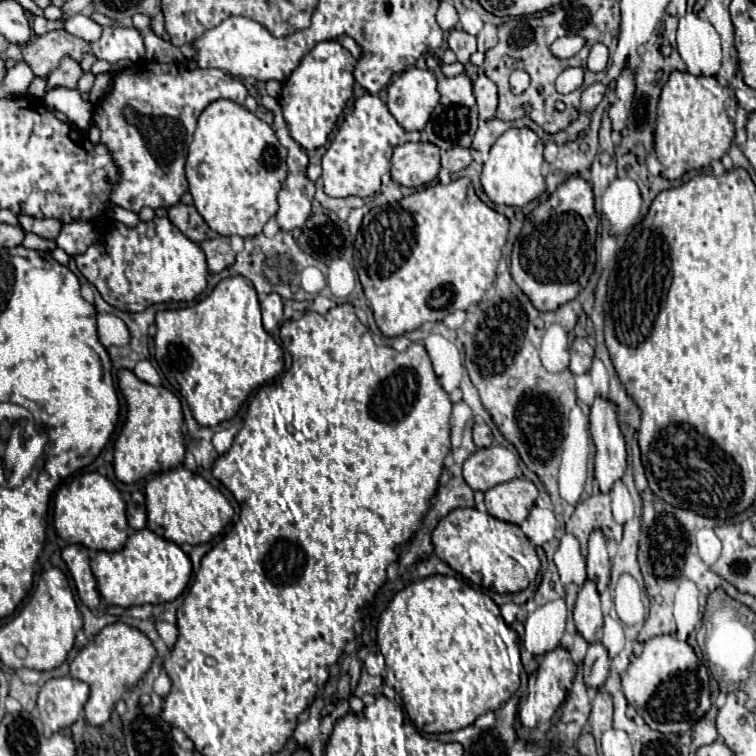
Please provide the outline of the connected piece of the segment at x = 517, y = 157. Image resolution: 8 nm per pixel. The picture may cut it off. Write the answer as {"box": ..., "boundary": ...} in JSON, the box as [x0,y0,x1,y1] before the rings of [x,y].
{"box":[481,128,545,206],"boundary":[[[509,128],[489,150],[489,158],[483,164],[481,184],[487,198],[495,204],[525,206],[545,190],[541,174],[543,166],[543,142],[531,128]]]}

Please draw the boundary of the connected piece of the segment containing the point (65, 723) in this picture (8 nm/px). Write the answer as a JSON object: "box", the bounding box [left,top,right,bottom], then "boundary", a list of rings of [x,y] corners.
{"box":[39,678,89,734],"boundary":[[[53,678],[39,692],[39,714],[47,734],[69,728],[83,712],[89,698],[89,686],[75,678]]]}

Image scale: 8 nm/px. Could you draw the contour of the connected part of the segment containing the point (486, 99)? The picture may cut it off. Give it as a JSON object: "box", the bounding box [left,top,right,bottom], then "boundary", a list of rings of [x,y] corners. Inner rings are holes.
{"box":[473,74,497,120],"boundary":[[[479,74],[473,80],[473,92],[479,106],[479,118],[491,120],[497,110],[497,86],[485,74]]]}

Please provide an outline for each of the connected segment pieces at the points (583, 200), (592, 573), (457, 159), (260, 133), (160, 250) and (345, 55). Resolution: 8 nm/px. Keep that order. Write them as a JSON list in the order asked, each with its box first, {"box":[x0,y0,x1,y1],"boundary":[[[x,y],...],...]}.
[{"box":[511,174,597,310],"boundary":[[[571,174],[527,216],[525,226],[513,244],[511,276],[537,310],[557,310],[581,292],[583,286],[579,278],[589,278],[589,266],[595,264],[597,222],[591,182],[583,180],[579,174]]]},{"box":[587,530,611,592],"boundary":[[[595,530],[589,538],[587,578],[595,582],[599,592],[603,592],[609,584],[609,576],[611,576],[611,562],[609,562],[609,554],[607,554],[607,540],[599,530]]]},{"box":[441,146,473,172],"boundary":[[[453,146],[441,154],[441,166],[451,172],[459,172],[459,170],[467,168],[471,164],[471,160],[473,160],[471,148],[465,148],[465,146]]]},{"box":[185,102,287,236],"boundary":[[[211,102],[199,116],[185,166],[193,204],[209,228],[221,236],[261,234],[263,224],[279,210],[277,194],[287,178],[285,158],[287,150],[279,144],[273,126],[237,102]]]},{"box":[75,218,209,312],"boundary":[[[155,218],[151,222],[139,222],[137,228],[127,228],[115,222],[113,228],[103,236],[103,244],[95,244],[85,254],[75,256],[75,262],[77,262],[79,272],[95,288],[99,288],[103,300],[123,312],[141,312],[149,304],[155,304],[155,302],[169,302],[169,300],[191,302],[207,288],[207,276],[209,276],[205,254],[199,248],[199,244],[185,238],[169,222],[169,218]]]},{"box":[277,42,357,150],"boundary":[[[319,42],[283,82],[283,90],[277,100],[283,108],[283,118],[291,138],[305,150],[315,150],[329,140],[331,130],[353,96],[355,64],[357,60],[339,42]]]}]

